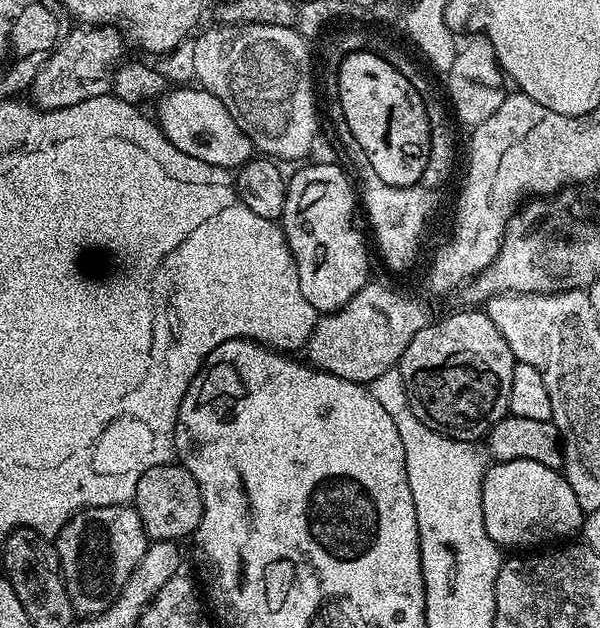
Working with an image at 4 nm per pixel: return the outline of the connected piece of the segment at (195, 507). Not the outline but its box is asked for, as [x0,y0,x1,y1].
[134,462,204,543]

